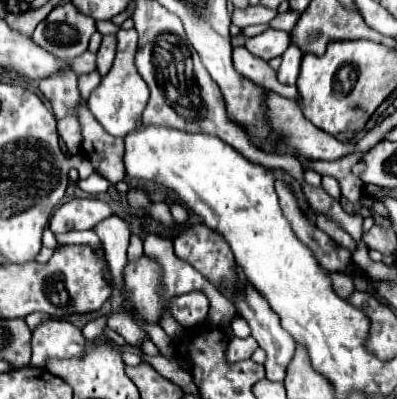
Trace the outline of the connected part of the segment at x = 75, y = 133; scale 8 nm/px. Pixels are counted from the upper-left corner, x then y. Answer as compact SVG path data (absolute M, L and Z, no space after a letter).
M69 114L65 118L61 118L57 122L57 130L59 130L59 136L61 140L65 142L67 150L71 154L79 154L81 150L81 124L79 124L79 118L77 114Z

